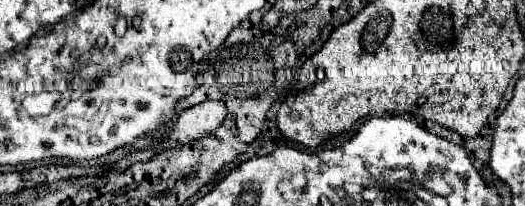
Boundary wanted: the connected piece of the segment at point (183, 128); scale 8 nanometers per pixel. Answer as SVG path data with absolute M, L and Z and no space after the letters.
M206 100L198 106L192 106L188 110L184 110L176 122L176 126L170 130L170 134L166 138L172 138L180 144L192 142L200 136L208 136L212 134L226 116L226 104L224 102L214 102L214 100Z

